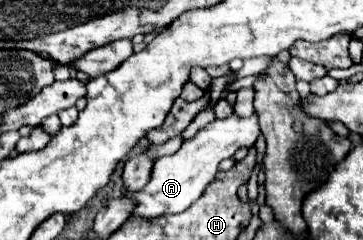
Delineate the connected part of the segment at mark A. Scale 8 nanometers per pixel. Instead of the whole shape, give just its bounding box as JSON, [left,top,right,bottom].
[123,114,259,218]

